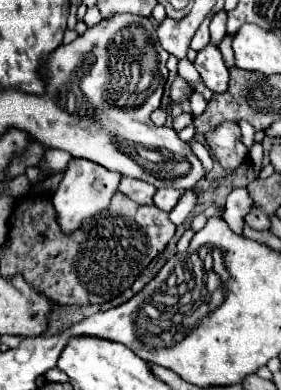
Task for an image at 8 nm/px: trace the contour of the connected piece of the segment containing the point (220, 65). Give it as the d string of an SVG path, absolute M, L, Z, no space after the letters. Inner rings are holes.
M209 42L203 50L197 52L195 68L201 74L201 78L207 84L207 88L211 88L213 92L227 90L229 72L227 72L227 66L223 62L223 54L215 44Z

